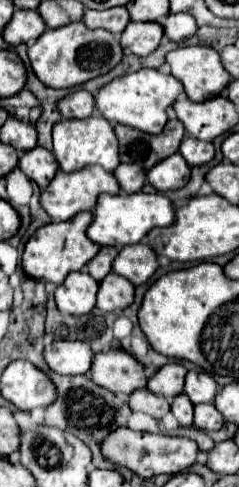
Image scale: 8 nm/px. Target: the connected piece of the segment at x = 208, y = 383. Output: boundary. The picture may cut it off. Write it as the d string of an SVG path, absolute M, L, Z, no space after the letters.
M189 372L185 382L185 392L193 404L213 402L217 394L217 382L207 372Z

